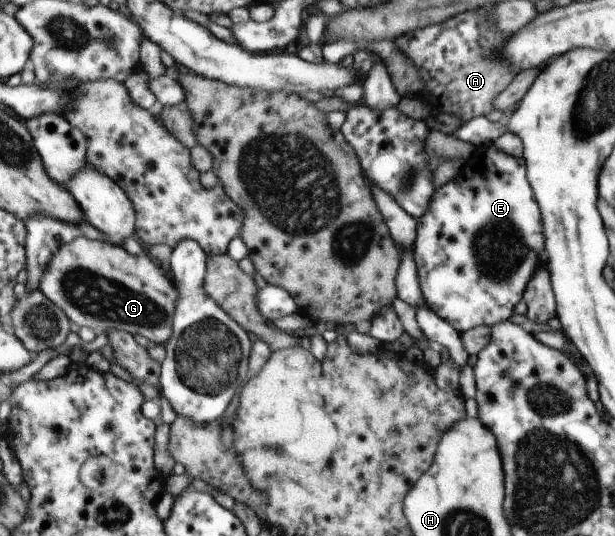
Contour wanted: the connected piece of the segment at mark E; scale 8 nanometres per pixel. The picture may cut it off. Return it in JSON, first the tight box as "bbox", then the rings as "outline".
{"bbox":[412,144,545,332],"outline":[[[494,144],[476,146],[465,159],[461,173],[443,185],[443,189],[435,191],[431,213],[418,219],[417,239],[412,250],[421,291],[429,309],[458,332],[479,326],[492,327],[509,319],[515,305],[521,301],[521,295],[525,295],[535,267],[543,259],[541,253],[545,253],[543,214],[531,189],[525,159],[511,157]]]}

